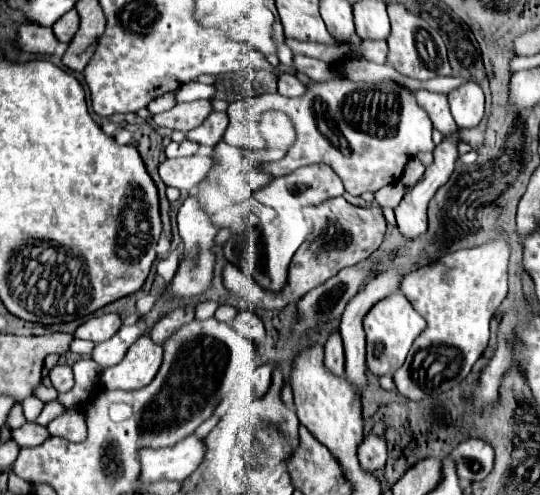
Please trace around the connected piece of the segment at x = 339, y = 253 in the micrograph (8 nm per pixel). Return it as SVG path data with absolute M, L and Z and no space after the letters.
M332 197L330 201L322 201L322 205L308 207L306 221L310 233L290 261L286 289L282 289L282 293L266 293L266 289L254 283L246 273L242 273L242 269L234 267L232 263L226 263L222 271L226 289L238 297L248 299L260 309L284 309L288 303L300 301L310 289L326 283L340 269L364 261L372 251L378 249L386 233L386 221L380 207L354 207L344 197Z

